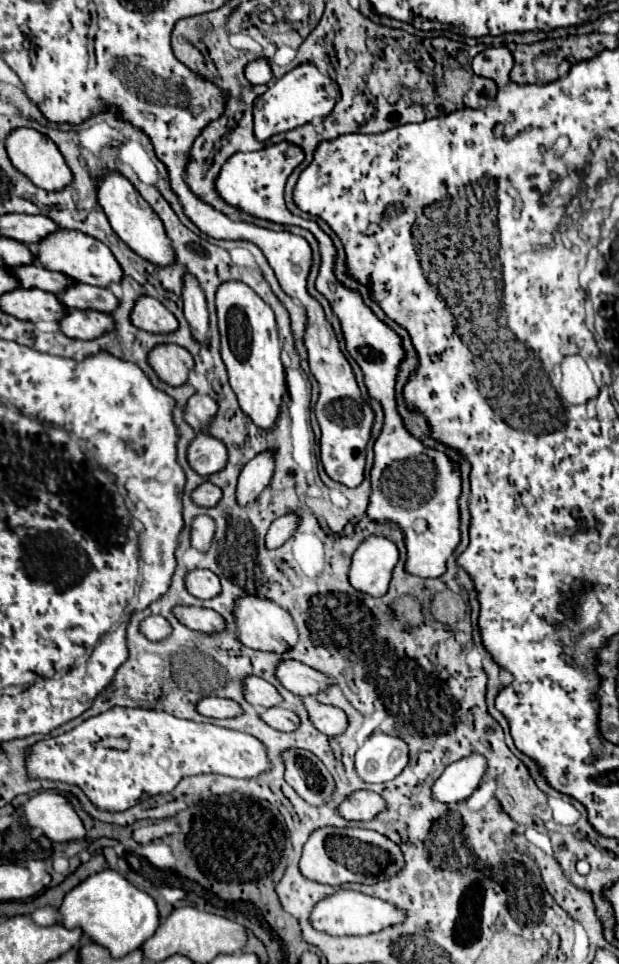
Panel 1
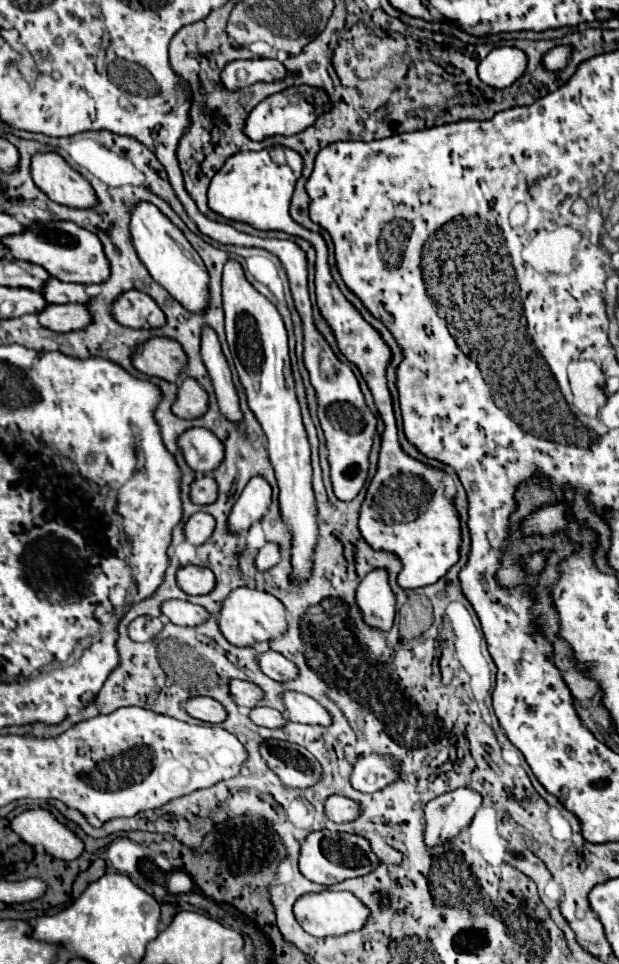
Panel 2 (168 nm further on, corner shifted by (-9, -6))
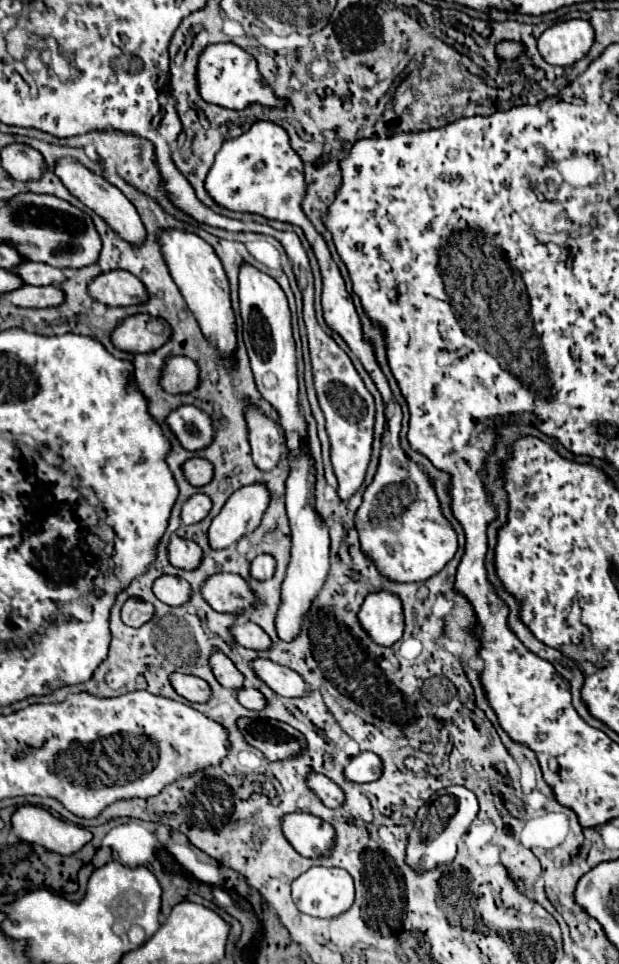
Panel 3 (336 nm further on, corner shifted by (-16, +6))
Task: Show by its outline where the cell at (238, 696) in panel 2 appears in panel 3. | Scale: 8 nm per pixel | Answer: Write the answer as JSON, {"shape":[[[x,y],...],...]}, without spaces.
{"shape":[[[214,652],[208,660],[216,680],[230,690],[240,690],[244,684],[244,676],[236,670],[236,666],[232,664],[232,660],[228,660],[228,656],[224,656],[222,652]]]}

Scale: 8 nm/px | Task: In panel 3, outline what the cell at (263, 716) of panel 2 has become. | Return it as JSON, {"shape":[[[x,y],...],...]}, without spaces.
{"shape":[[[240,688],[236,692],[236,700],[244,706],[244,708],[250,708],[250,710],[262,710],[266,706],[266,700],[262,696],[260,690],[256,688]]]}

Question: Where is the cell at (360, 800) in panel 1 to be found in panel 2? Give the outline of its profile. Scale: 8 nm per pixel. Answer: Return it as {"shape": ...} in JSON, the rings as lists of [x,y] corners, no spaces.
{"shape":[[[329,796],[325,802],[325,814],[333,822],[353,822],[361,814],[359,802],[345,796]]]}

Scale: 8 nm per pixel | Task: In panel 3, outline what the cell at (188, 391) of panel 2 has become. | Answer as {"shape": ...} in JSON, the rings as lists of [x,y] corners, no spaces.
{"shape":[[[168,356],[162,366],[160,386],[170,394],[192,392],[198,386],[198,366],[186,356]]]}

